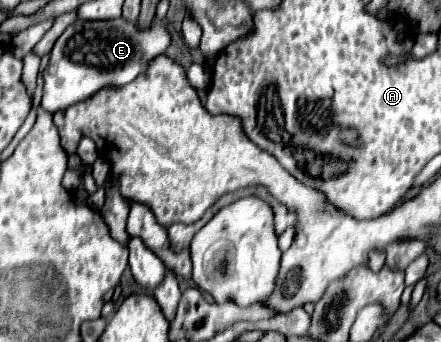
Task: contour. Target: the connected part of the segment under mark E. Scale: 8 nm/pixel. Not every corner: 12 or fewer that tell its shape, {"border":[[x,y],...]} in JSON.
{"border":[[75,20],[43,70],[41,106],[135,80],[169,46],[153,24]]}

